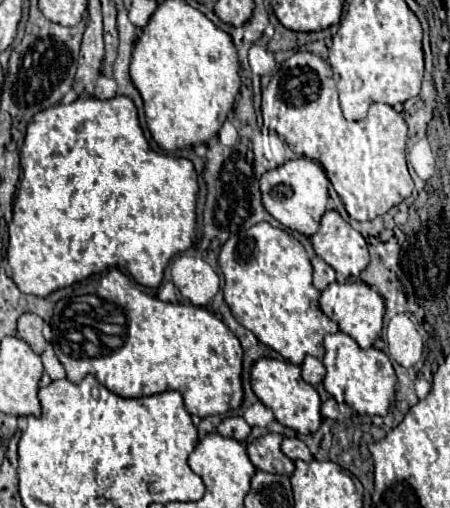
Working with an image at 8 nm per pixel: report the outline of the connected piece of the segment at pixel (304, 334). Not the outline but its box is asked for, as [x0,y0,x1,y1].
[219,223,339,365]

